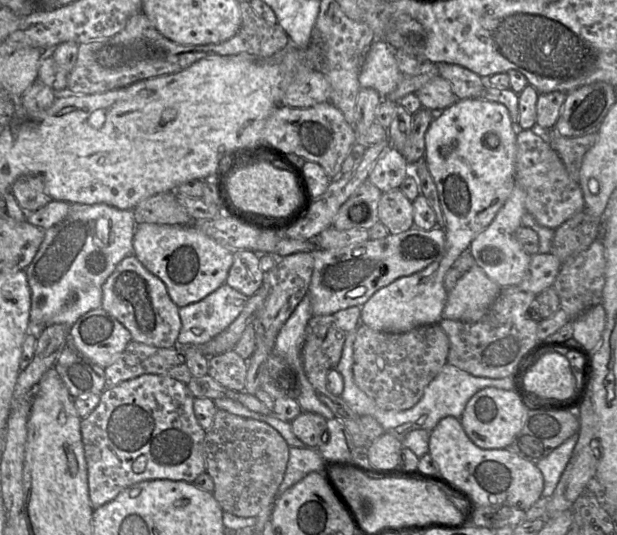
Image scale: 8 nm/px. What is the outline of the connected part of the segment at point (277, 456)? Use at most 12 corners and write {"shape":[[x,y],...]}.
{"shape":[[217,409],[206,473],[222,510],[273,504],[289,448],[271,425]]}

